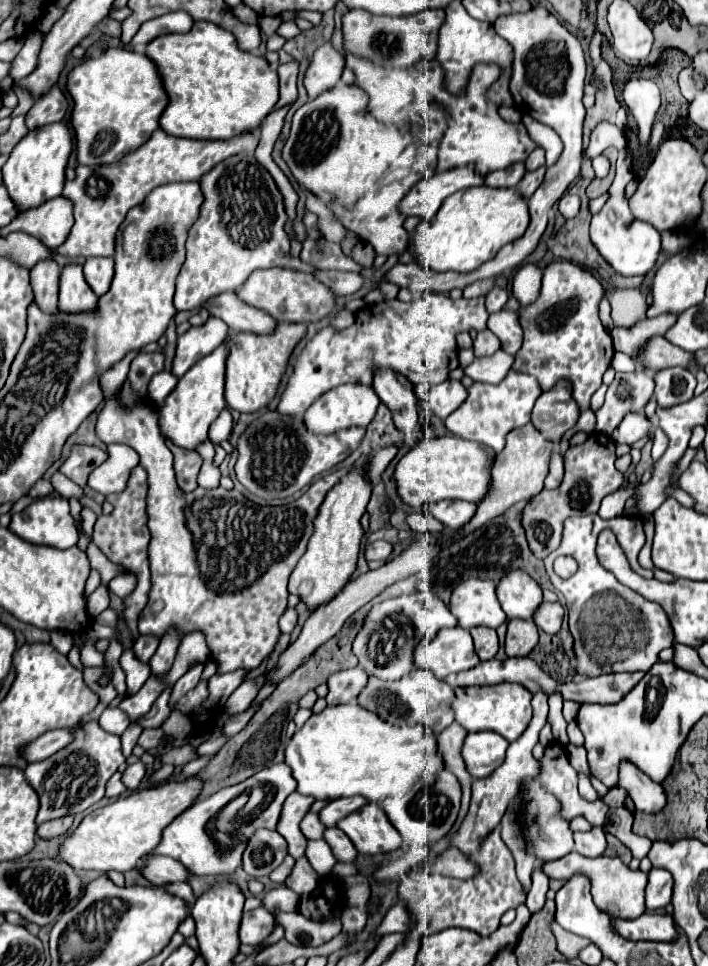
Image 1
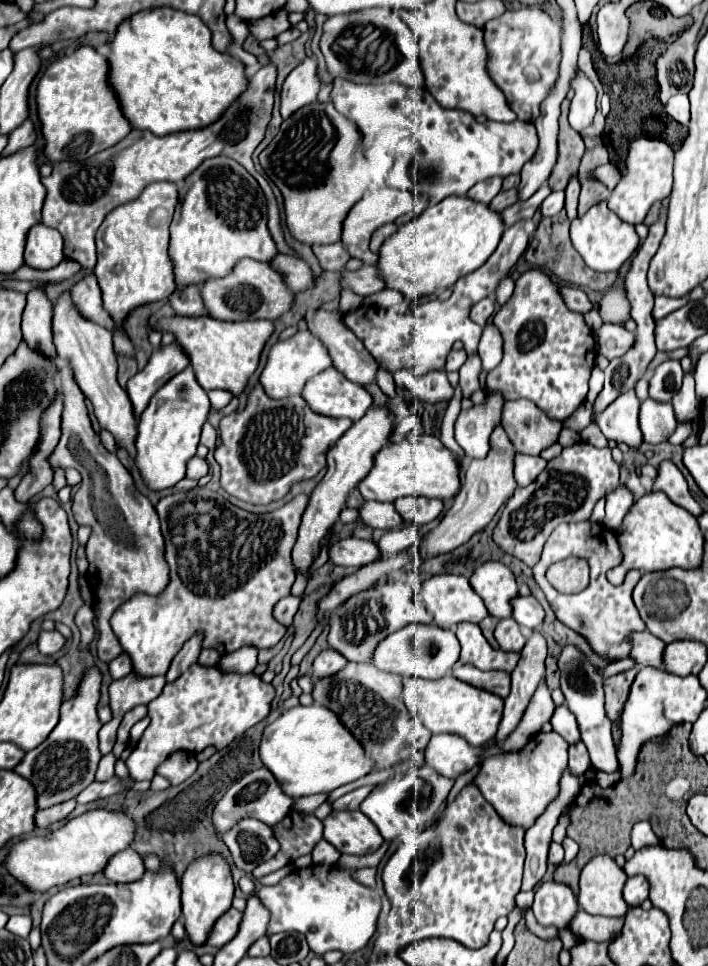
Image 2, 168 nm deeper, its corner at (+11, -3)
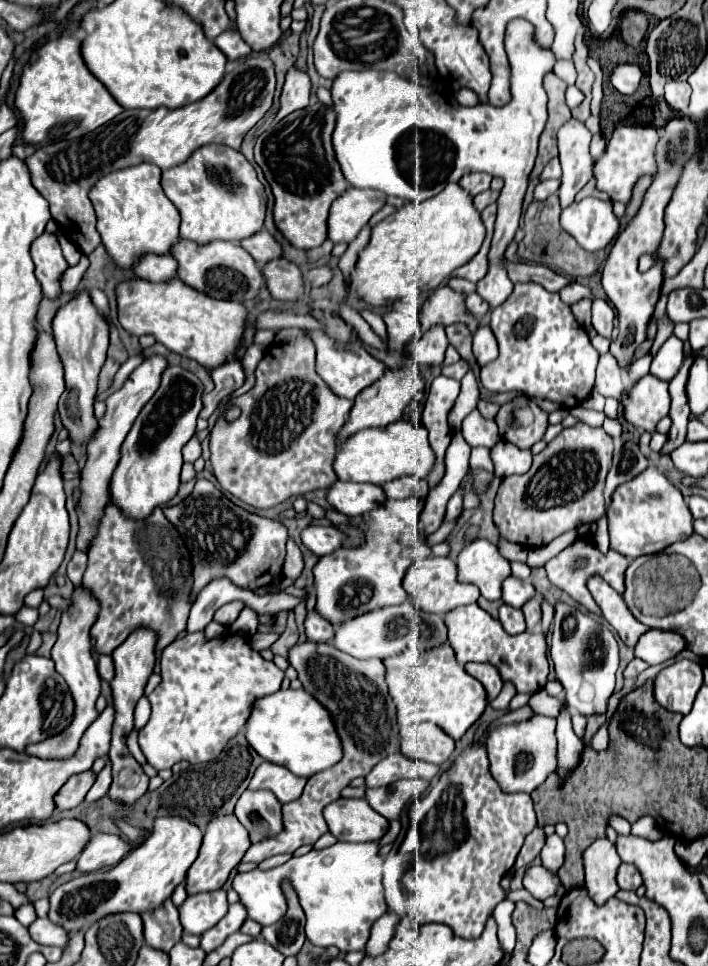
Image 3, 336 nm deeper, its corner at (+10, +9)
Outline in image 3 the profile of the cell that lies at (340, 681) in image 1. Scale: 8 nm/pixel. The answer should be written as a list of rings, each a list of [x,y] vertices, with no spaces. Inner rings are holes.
[[[310,612],[306,616],[306,636],[312,642],[332,642],[332,634],[334,634],[334,626],[324,620],[322,616],[318,616],[318,612]]]

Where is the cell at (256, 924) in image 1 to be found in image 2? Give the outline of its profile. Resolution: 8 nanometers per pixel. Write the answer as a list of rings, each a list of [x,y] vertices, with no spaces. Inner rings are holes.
[[[229,908],[223,916],[217,918],[217,922],[213,924],[209,936],[207,936],[207,946],[223,946],[227,944],[235,934],[237,934],[237,928],[239,928],[239,922],[241,922],[241,912],[235,910],[235,908]]]

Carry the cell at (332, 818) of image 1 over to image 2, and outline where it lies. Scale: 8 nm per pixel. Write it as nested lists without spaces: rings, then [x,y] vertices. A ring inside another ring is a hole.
[[[363,786],[363,788],[357,788],[341,798],[335,800],[335,810],[359,810],[361,802],[375,790],[377,786]]]

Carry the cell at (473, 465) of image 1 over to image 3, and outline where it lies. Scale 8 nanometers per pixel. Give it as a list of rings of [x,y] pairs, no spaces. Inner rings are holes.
[[[398,420],[384,428],[368,428],[338,446],[334,470],[338,480],[344,482],[370,482],[370,484],[386,484],[388,480],[396,480],[400,476],[416,476],[420,480],[428,478],[428,472],[436,464],[432,446],[428,442],[428,430],[424,426],[416,426],[412,420]]]

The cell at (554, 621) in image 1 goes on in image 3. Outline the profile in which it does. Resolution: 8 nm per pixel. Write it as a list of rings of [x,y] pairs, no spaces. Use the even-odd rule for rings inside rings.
[[[510,576],[502,582],[502,600],[514,608],[522,608],[528,600],[532,600],[532,596],[536,596],[536,590],[530,580],[518,580]]]

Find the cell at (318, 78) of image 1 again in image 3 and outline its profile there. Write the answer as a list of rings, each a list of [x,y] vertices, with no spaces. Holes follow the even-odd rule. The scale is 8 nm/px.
[[[292,66],[292,72],[288,72],[284,88],[282,88],[282,96],[280,96],[282,106],[280,106],[280,112],[276,114],[276,120],[282,120],[290,112],[308,106],[310,90],[312,90],[312,82],[308,72]]]

